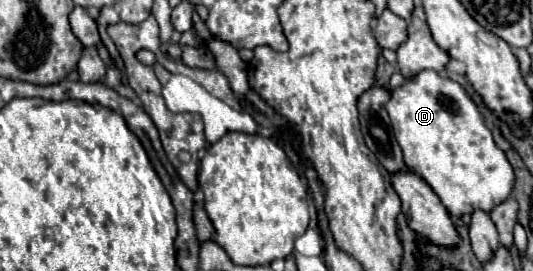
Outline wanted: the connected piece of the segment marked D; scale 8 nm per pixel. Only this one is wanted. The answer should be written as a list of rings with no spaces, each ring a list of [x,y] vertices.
[[[420,71],[414,79],[406,81],[402,87],[392,89],[392,99],[386,103],[392,129],[404,153],[404,163],[408,169],[418,173],[438,195],[452,219],[462,215],[472,215],[474,211],[492,211],[504,199],[510,197],[514,189],[514,169],[506,159],[504,151],[494,143],[492,131],[484,125],[484,119],[470,99],[466,89],[436,71]]]

